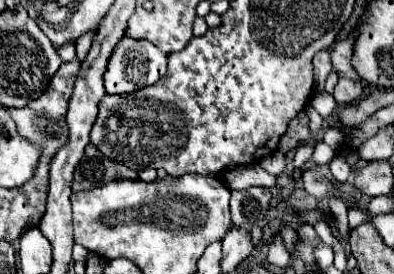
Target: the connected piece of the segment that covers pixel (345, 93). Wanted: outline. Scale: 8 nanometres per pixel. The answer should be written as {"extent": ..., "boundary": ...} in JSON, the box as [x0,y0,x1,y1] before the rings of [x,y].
{"extent":[334,79,364,105],"boundary":[[[338,79],[338,85],[334,89],[334,99],[338,105],[348,105],[352,101],[356,101],[364,91],[364,85],[360,81],[354,79]]]}

